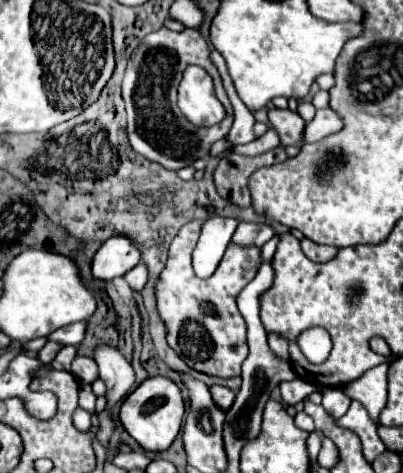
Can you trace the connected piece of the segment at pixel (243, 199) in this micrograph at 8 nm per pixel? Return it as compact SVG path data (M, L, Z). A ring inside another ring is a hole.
M282 146L260 154L260 156L238 156L234 152L228 152L214 174L214 182L216 188L220 192L222 198L228 198L230 202L238 204L238 206L250 206L250 174L254 174L254 170L262 168L262 166L272 166L278 162L284 162L288 158L286 150Z

